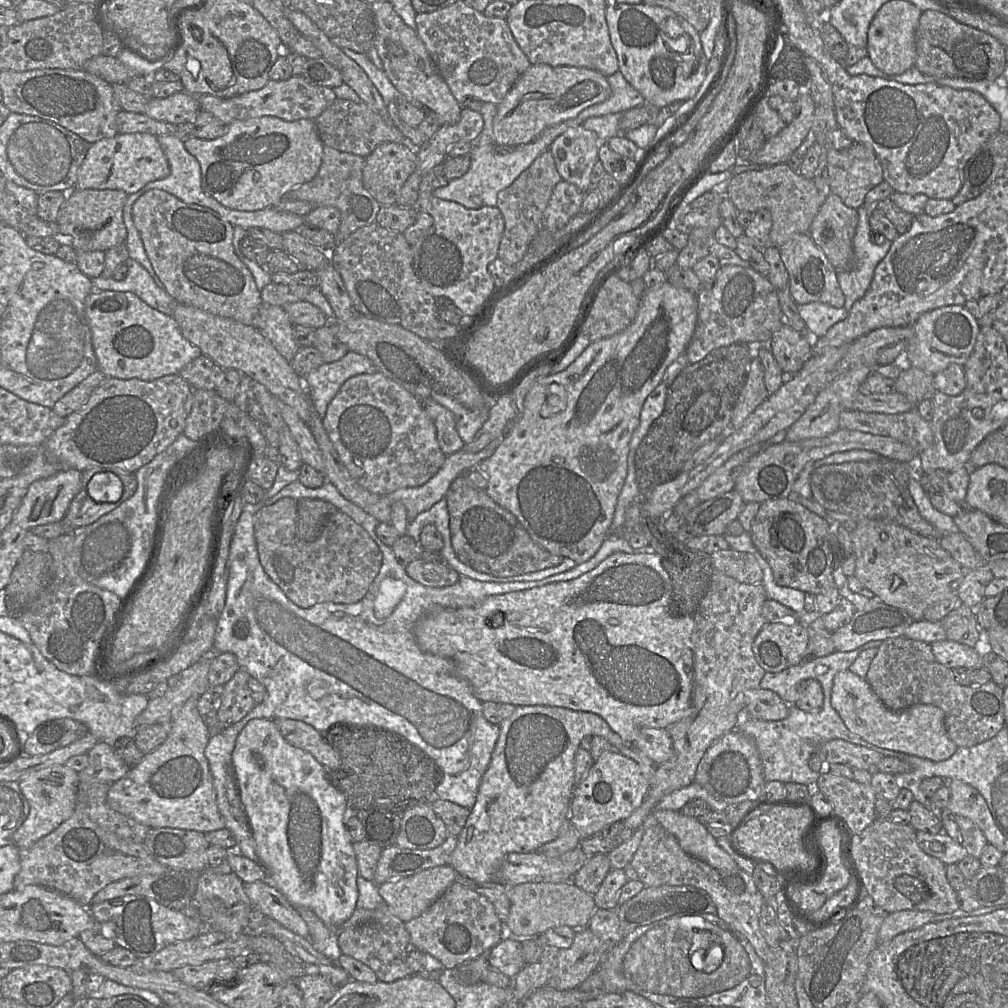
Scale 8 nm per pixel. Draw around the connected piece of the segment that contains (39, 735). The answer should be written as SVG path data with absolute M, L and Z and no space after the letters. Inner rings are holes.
M59 718L40 724L24 743L24 754L44 755L81 739L89 733L87 726L72 718Z

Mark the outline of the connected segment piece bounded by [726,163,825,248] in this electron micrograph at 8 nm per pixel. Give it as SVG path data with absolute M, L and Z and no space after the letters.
M787 163L734 175L729 180L726 195L738 211L755 213L767 209L773 220L770 242L779 248L795 236L808 234L813 219L825 202L825 197L818 192L813 179L794 172Z

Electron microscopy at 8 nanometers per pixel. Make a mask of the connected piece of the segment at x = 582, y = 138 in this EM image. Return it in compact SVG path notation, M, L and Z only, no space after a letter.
M582 125L569 127L550 145L561 178L583 192L592 187L591 172L598 160L599 141L596 134Z

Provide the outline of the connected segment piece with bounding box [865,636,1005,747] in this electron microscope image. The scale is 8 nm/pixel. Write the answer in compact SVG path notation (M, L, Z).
M907 637L882 641L866 674L867 682L891 711L930 704L944 712L947 733L958 747L971 747L994 737L1005 725L1003 688L992 680L978 686L960 685L952 669L939 663L931 644Z

